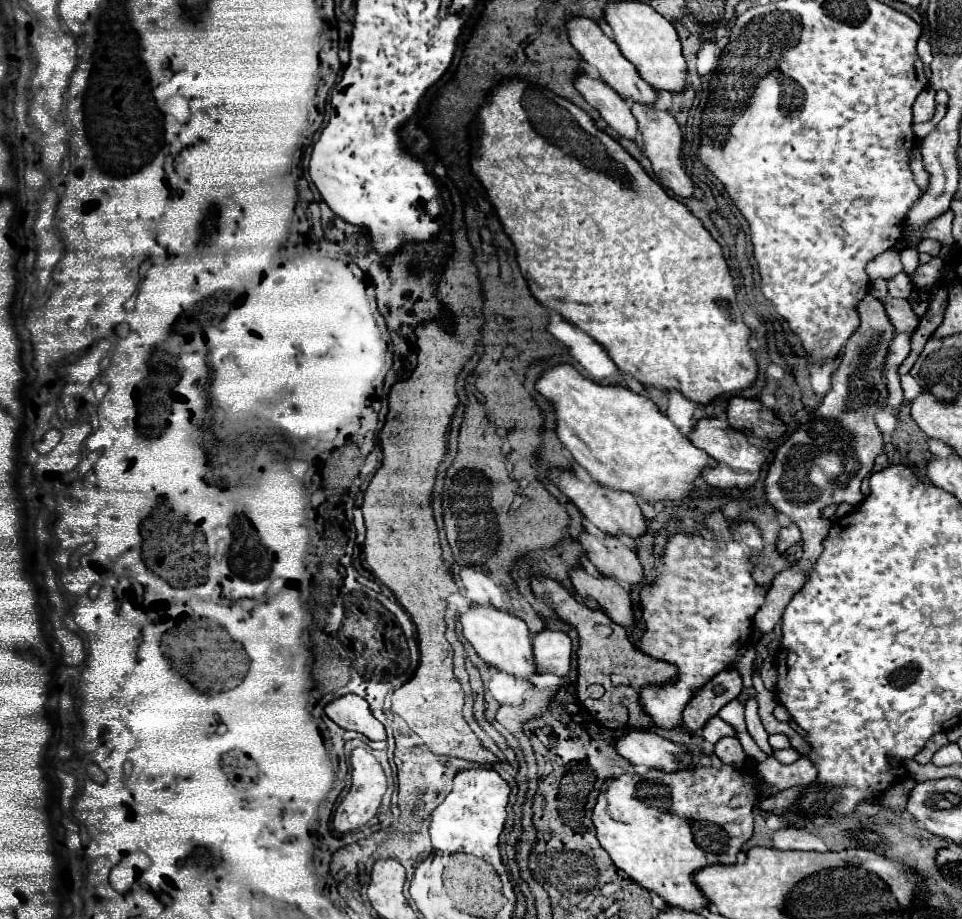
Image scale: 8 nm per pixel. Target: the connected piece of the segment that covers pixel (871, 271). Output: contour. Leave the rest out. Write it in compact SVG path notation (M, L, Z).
M887 249L881 255L877 255L869 265L867 265L867 275L871 281L875 279L891 279L895 273L899 273L901 267L901 257L899 249Z

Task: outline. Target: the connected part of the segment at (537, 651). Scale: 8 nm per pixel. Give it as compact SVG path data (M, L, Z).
M545 629L533 637L533 655L541 673L567 675L571 667L571 639L563 631Z

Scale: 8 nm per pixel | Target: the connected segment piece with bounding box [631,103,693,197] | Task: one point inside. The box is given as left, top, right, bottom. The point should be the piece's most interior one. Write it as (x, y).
(660, 135)

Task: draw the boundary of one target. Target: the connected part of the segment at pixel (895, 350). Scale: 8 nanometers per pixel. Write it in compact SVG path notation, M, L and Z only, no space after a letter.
M903 331L903 333L895 333L889 347L887 347L887 355L883 361L883 373L887 377L887 387L889 387L889 405L895 409L899 409L901 401L903 401L903 389L901 389L901 381L899 381L899 365L909 357L911 353L911 337L913 331Z

